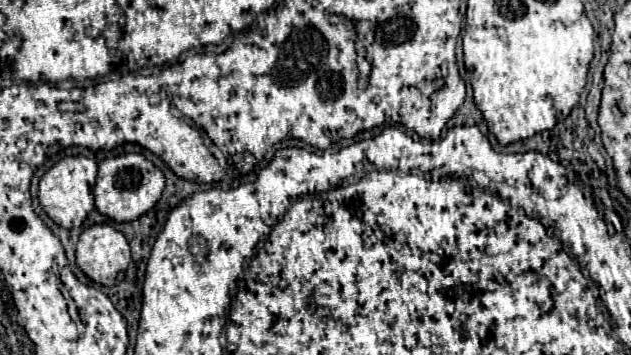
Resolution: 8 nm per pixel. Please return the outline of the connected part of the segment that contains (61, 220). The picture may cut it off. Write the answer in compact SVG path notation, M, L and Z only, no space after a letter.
M65 156L51 170L47 170L39 182L39 202L47 216L63 228L81 226L87 214L95 208L93 184L97 176L97 162L85 156Z

